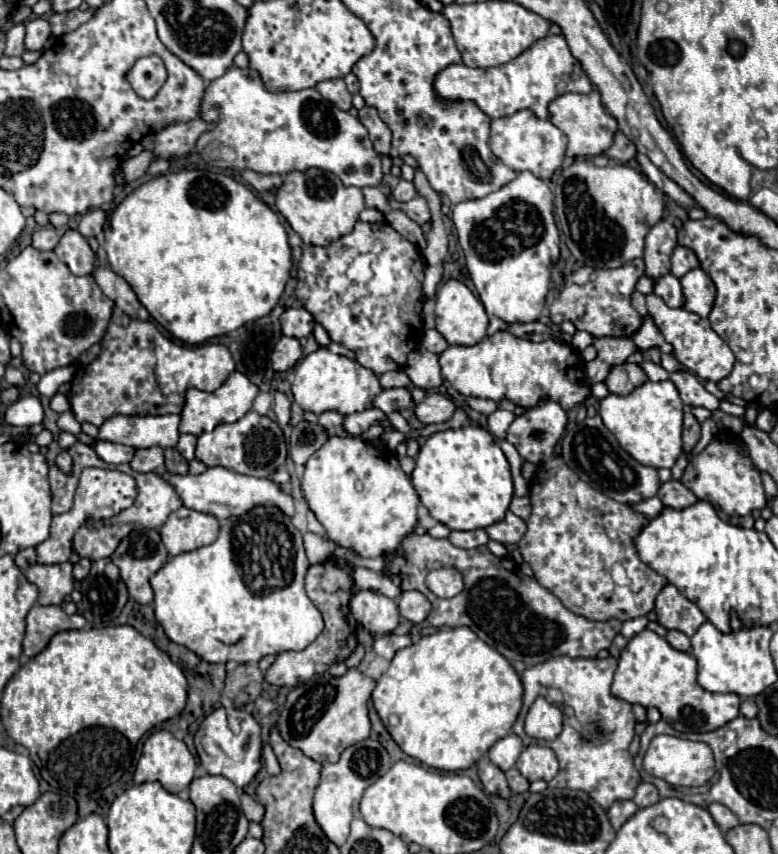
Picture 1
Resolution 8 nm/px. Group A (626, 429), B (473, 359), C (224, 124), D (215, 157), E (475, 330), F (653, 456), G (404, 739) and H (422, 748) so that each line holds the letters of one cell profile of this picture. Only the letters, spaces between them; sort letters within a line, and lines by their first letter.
A F
B
C D
E
G H

